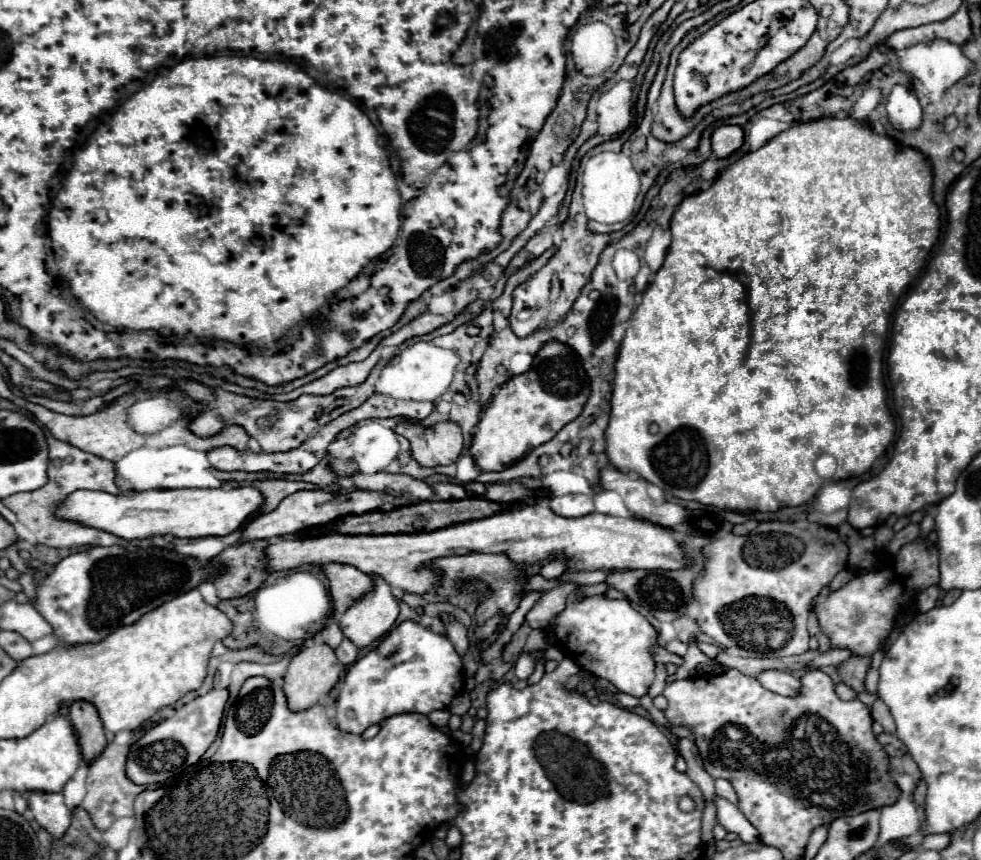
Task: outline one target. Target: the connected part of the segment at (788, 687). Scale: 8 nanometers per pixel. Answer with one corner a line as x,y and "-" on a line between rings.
769,670
769,672
761,672
757,676
757,680
769,688
771,692
777,692
781,696
797,696
801,682
799,678
791,676
789,672
779,672
779,670

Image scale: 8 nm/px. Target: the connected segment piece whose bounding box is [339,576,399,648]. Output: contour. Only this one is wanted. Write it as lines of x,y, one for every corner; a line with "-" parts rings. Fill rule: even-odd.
373,576
373,590
341,614
339,626
355,646
365,648
391,630
397,614
399,600
391,594
391,586
381,576

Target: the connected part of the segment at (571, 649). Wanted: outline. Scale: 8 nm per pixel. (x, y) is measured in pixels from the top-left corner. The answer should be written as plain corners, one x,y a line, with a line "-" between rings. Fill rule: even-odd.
573,592
567,598
567,608
545,632
551,644
561,648
567,658
575,660
597,678
609,680
619,692
635,698
649,692
655,678
655,662
649,648
657,642
657,632
645,616
631,608
627,600
607,600
603,596
579,600

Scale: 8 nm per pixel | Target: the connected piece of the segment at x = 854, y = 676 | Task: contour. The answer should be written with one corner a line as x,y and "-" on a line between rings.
851,656
849,660
845,660
845,662
841,662
837,666
841,680
849,688
853,688
857,694
865,690
865,674
867,674
867,668
869,668
869,658
857,658
857,656

